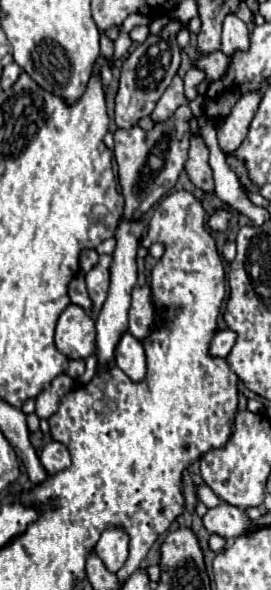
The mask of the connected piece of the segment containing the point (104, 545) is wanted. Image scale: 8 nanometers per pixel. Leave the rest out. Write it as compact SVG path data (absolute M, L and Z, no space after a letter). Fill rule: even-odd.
M107 529L101 533L99 543L95 545L95 553L103 561L107 571L117 573L125 565L129 555L127 543L129 543L129 537L125 535L123 529Z

